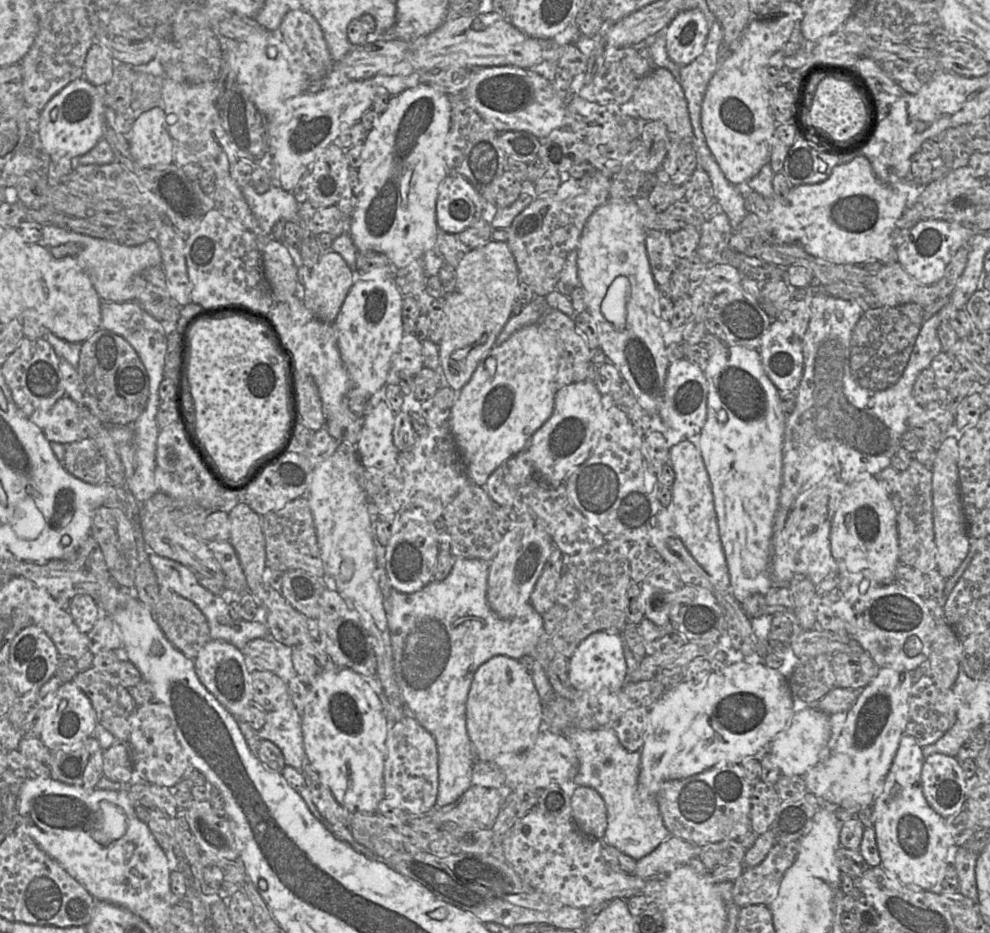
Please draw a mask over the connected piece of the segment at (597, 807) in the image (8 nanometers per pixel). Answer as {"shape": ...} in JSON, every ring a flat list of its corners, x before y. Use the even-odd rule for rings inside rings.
{"shape":[[578,786,571,796,572,822,586,836,601,840,607,829,607,808,591,787]]}

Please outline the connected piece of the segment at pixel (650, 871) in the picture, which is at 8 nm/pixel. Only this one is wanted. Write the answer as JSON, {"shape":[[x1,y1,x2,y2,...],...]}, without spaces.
{"shape":[[669,836,653,852,636,863,634,876,641,879,665,879,677,867,697,860,699,847]]}

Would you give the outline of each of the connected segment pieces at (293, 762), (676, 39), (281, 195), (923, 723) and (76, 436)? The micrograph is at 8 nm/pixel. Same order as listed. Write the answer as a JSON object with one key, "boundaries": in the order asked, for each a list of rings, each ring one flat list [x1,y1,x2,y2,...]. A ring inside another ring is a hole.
{"boundaries":[[[290,694,284,707,266,714,266,723,258,737,269,740,283,753,285,765,302,770,307,763,302,731,302,717,294,706]],[[700,9,679,13,665,29,666,51,679,66,693,62,704,50,710,20]],[[252,184,241,189,259,226,261,236,259,243,271,237,272,229,279,220,295,222,300,203,296,201,292,192,271,186,268,191,260,194]],[[923,675,911,687,905,734,924,747,940,739,955,721,956,698,952,688,942,692,931,677]],[[69,396,59,399,52,407,44,435,49,442,66,446,85,438,79,405]]]}

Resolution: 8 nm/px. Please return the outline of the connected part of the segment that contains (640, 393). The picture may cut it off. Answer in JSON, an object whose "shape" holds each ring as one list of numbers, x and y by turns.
{"shape":[[608,199,603,205,599,206,591,214,584,226,577,247,577,265,580,285,586,293,586,308,592,315,597,325,599,347,602,349,606,356,606,362,610,362,614,366,616,366,623,379,624,384,628,387,637,402,650,416,653,416,658,415,664,399,665,380,667,376,668,366,670,364,667,358,666,348,672,343,680,343,684,341,681,334,681,329,674,329,671,326,670,321,664,320,661,317,658,287,651,271,651,266,646,249,646,232,647,229,645,228,643,223,643,216,635,200]]}

